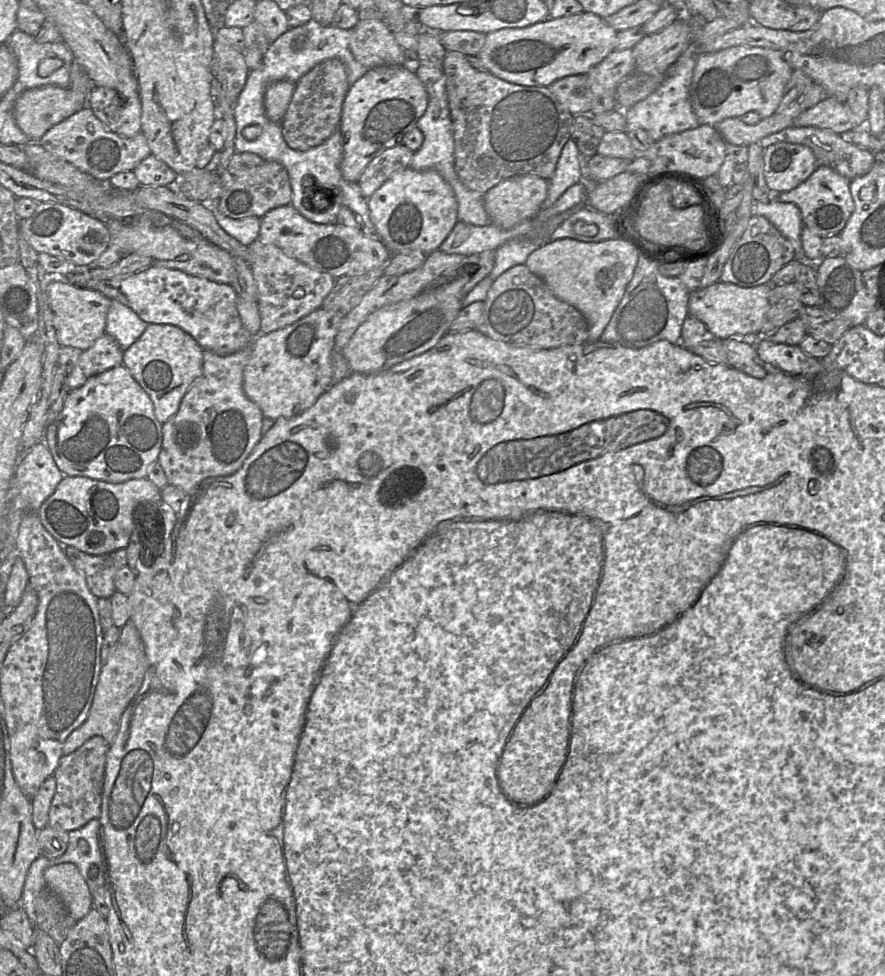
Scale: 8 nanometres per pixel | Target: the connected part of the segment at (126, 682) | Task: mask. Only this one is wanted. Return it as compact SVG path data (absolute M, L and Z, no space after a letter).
M129 620L121 629L114 652L102 666L87 719L67 737L62 755L68 755L93 736L101 736L111 744L119 730L120 718L139 691L148 667L145 646L135 625Z

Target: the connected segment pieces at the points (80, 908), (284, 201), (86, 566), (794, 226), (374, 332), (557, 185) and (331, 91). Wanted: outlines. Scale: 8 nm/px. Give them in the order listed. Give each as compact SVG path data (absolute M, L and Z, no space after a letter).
M66 862L48 867L44 880L75 920L82 919L91 910L92 895L75 864Z
M265 161L259 166L245 168L233 174L232 185L225 187L217 201L217 207L223 215L232 219L261 219L270 210L289 205L291 200L292 189L287 170L278 162Z
M62 546L66 557L85 577L90 591L97 598L110 598L115 592L114 575L127 565L125 549L91 555L73 546Z
M773 194L773 199L767 203L754 202L753 215L765 217L783 236L789 239L795 248L795 259L801 263L817 270L821 260L826 258L822 256L819 260L809 260L805 257L801 242L802 215L800 209L794 203L780 202L775 198L775 194Z
M468 274L457 276L446 284L371 313L342 350L351 373L376 374L433 348L448 333L462 309L462 289L468 280Z
M571 138L562 149L553 176L547 180L548 193L542 209L551 207L569 187L584 179L584 161L575 141Z
M336 58L325 60L296 83L288 110L281 122L283 138L296 151L308 151L326 141L339 127L344 99L349 91L345 65Z

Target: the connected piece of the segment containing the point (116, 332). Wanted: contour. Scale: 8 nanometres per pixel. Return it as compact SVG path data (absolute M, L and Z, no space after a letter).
M112 299L106 319L106 333L113 336L124 351L142 335L148 324L133 309Z

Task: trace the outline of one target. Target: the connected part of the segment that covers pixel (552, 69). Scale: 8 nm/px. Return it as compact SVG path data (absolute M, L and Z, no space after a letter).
M590 12L545 19L523 28L503 28L486 34L486 40L476 55L493 75L507 82L523 86L546 86L566 76L587 74L609 53L615 50L617 31L604 18Z

